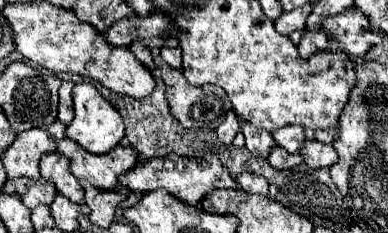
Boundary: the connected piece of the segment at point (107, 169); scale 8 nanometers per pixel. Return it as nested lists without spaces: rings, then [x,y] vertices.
[[[69,137],[61,139],[55,151],[69,159],[71,173],[77,179],[85,179],[97,189],[113,189],[117,185],[117,177],[139,163],[137,151],[133,151],[131,147],[119,145],[105,155],[95,155],[85,151]]]

